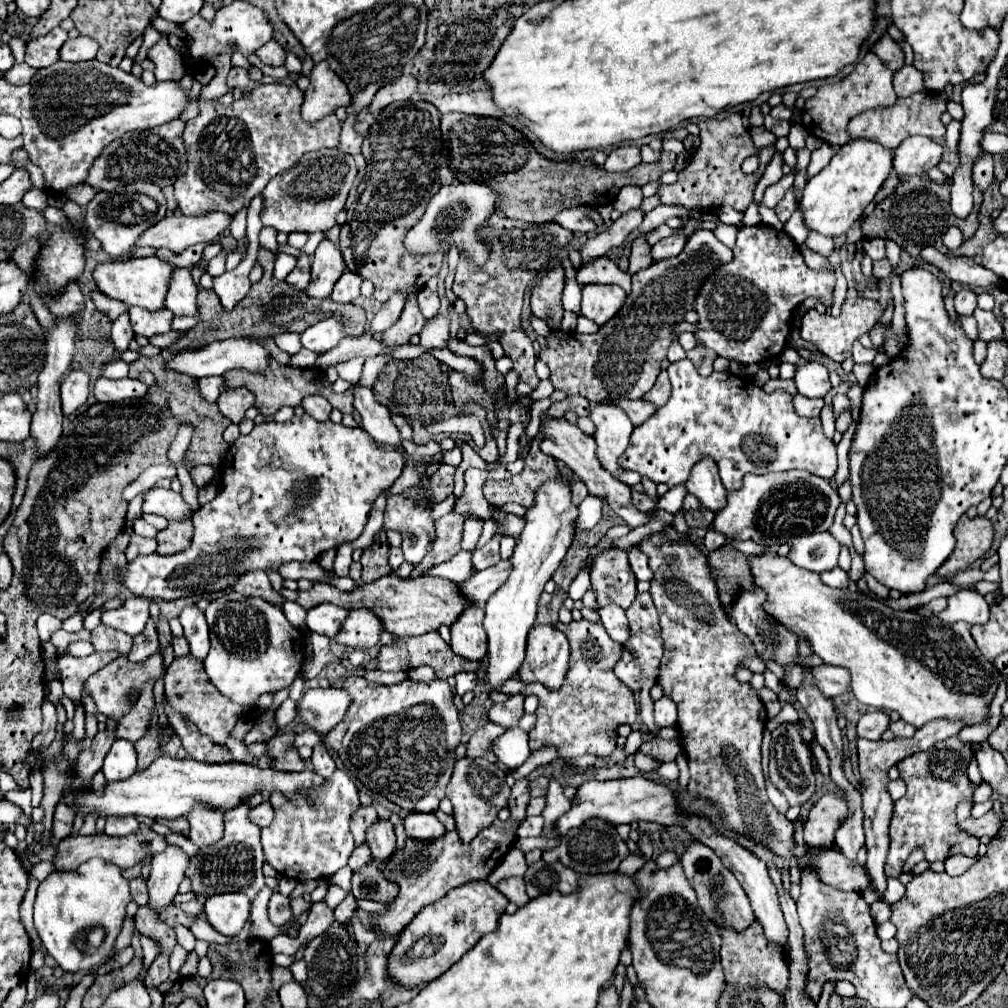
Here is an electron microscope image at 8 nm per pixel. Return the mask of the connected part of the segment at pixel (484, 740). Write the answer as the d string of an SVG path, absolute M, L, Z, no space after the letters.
M488 722L486 726L482 726L478 732L474 732L474 736L468 740L468 758L486 758L490 762L496 762L496 756L492 752L492 742L504 732L504 728L500 728L498 724Z

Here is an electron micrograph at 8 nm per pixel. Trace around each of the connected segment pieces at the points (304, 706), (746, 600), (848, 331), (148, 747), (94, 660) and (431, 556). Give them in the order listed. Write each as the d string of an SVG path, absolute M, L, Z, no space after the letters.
M314 688L308 690L298 706L298 714L302 724L312 726L316 732L330 732L350 708L352 698L346 690L338 688Z
M758 588L744 592L744 596L740 596L740 600L732 608L732 620L738 626L738 630L754 642L756 652L762 652L762 658L770 660L774 656L780 666L788 666L794 662L794 656L798 652L798 638L792 636L792 632L788 632L782 624L776 624L776 620L770 620L770 616L764 614L764 608L762 608L764 600L766 596Z
M846 298L840 316L830 316L830 314L818 314L814 308L806 312L802 318L802 328L800 336L806 342L812 342L824 356L832 358L834 362L842 362L852 356L852 344L866 332L870 332L878 320L882 318L884 308L876 300L866 300L866 298Z
M152 710L152 720L146 736L142 736L136 742L138 752L138 770L144 770L150 762L154 762L158 756L170 756L170 758L186 758L186 750L182 748L180 738L172 730L172 726L162 728L158 724L158 714Z
M94 652L86 658L76 658L76 656L62 656L58 660L60 672L62 672L62 684L64 684L64 694L70 700L80 700L80 692L84 682L96 674L100 668L104 668L108 662L116 660L120 654L118 652Z
M450 512L440 520L436 520L436 540L430 552L424 556L424 560L418 566L414 566L410 578L418 578L432 566L442 564L450 560L454 554L458 554L462 542L462 526L464 526L464 518L456 512Z

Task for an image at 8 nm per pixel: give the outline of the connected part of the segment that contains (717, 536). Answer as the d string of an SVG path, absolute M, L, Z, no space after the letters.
M708 530L706 538L704 538L706 550L716 550L716 548L720 548L720 546L724 546L724 544L726 544L726 536L724 536L724 534L720 534L720 532L716 532L716 530Z

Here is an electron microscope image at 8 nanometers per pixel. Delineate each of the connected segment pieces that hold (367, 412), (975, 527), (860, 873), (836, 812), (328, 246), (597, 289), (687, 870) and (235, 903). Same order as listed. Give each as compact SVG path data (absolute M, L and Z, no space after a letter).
M360 382L354 384L354 410L360 412L362 416L362 428L378 442L390 444L398 450L400 446L400 434L390 418L390 412L386 406L382 406L376 398L372 388L362 386Z
M966 514L958 520L954 528L956 550L952 556L938 568L938 576L954 576L960 570L966 570L970 564L980 560L992 546L994 528L992 522L984 516L970 520Z
M824 850L816 858L816 866L820 872L820 878L824 878L826 884L844 888L844 890L856 890L864 892L870 886L870 876L858 860L848 860L838 850Z
M838 796L838 800L832 798L820 798L814 808L808 814L808 820L804 824L804 840L808 846L826 846L834 840L834 832L840 826L840 822L846 816L846 804Z
M330 240L320 242L316 254L312 258L312 280L306 288L306 296L310 298L328 298L336 280L346 270L342 254L336 244Z
M594 286L582 288L582 316L604 326L624 304L626 292L620 286Z
M688 842L680 862L684 866L684 874L686 874L688 882L692 884L692 888L698 894L700 908L710 916L710 920L718 928L732 926L736 930L744 930L754 922L752 906L748 904L748 896L744 896L744 890L740 888L740 882L732 876L732 872L728 872L722 866L722 860L708 846L704 846L700 842Z
M216 894L206 900L206 918L224 936L238 936L250 916L250 900L244 894Z

